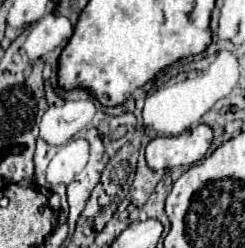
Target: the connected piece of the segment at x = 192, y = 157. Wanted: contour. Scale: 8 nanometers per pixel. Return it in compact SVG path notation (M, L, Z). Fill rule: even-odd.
M199 124L185 130L179 136L161 136L147 144L145 158L151 170L165 170L173 166L191 166L207 154L211 146L213 130L207 124Z

